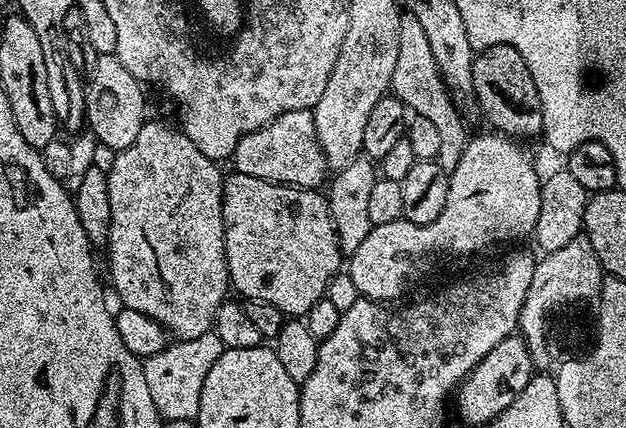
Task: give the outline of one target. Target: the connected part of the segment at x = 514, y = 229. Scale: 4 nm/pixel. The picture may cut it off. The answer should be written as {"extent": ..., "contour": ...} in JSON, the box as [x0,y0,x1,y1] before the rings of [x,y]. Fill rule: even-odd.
{"extent":[346,131,542,303],"contour":[[[487,131],[488,133],[480,133],[469,140],[465,151],[462,152],[462,157],[456,167],[449,176],[448,190],[446,191],[446,207],[442,207],[442,215],[438,215],[438,219],[434,219],[434,223],[426,223],[419,225],[418,223],[410,223],[403,219],[395,221],[394,223],[382,223],[381,225],[373,225],[370,235],[366,235],[366,239],[358,246],[358,251],[354,251],[347,258],[346,273],[348,269],[348,277],[352,280],[352,285],[357,289],[361,298],[370,301],[383,301],[385,303],[395,302],[395,297],[400,297],[404,293],[404,288],[407,287],[408,281],[412,281],[424,269],[424,264],[427,263],[431,257],[436,257],[439,253],[476,253],[479,249],[484,249],[487,245],[496,245],[499,241],[516,241],[512,243],[520,243],[523,237],[531,238],[536,231],[536,224],[538,223],[538,207],[542,207],[542,195],[540,194],[540,187],[542,184],[541,174],[536,174],[536,165],[532,162],[532,157],[519,145],[521,142],[515,136],[505,135],[500,131]]]}

